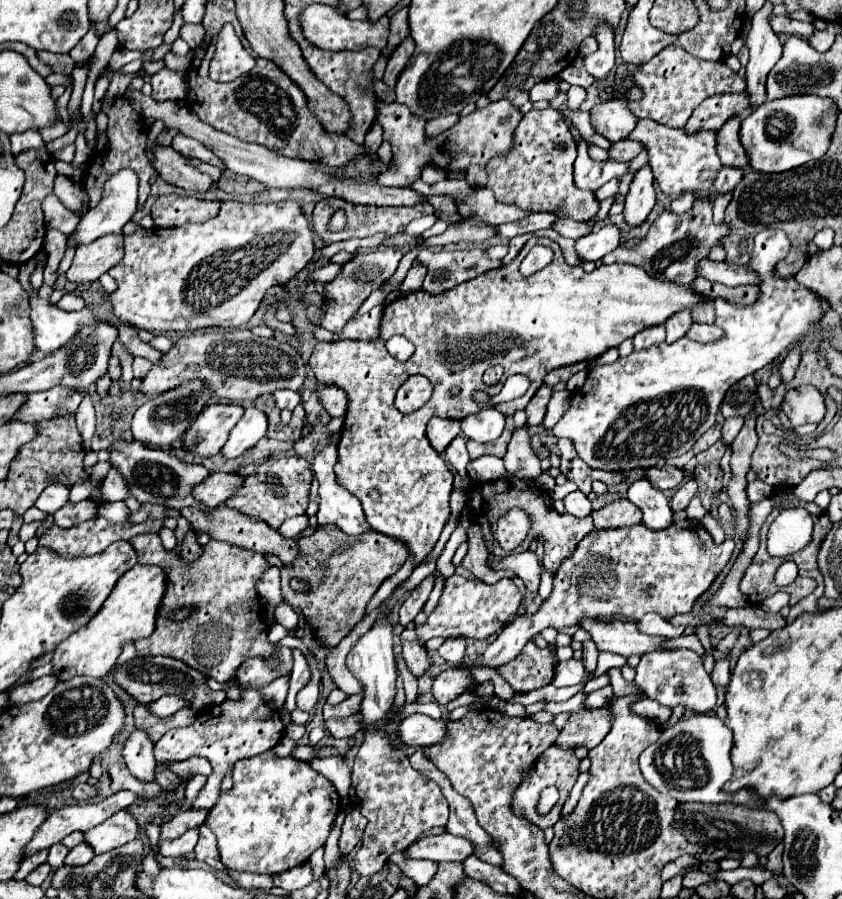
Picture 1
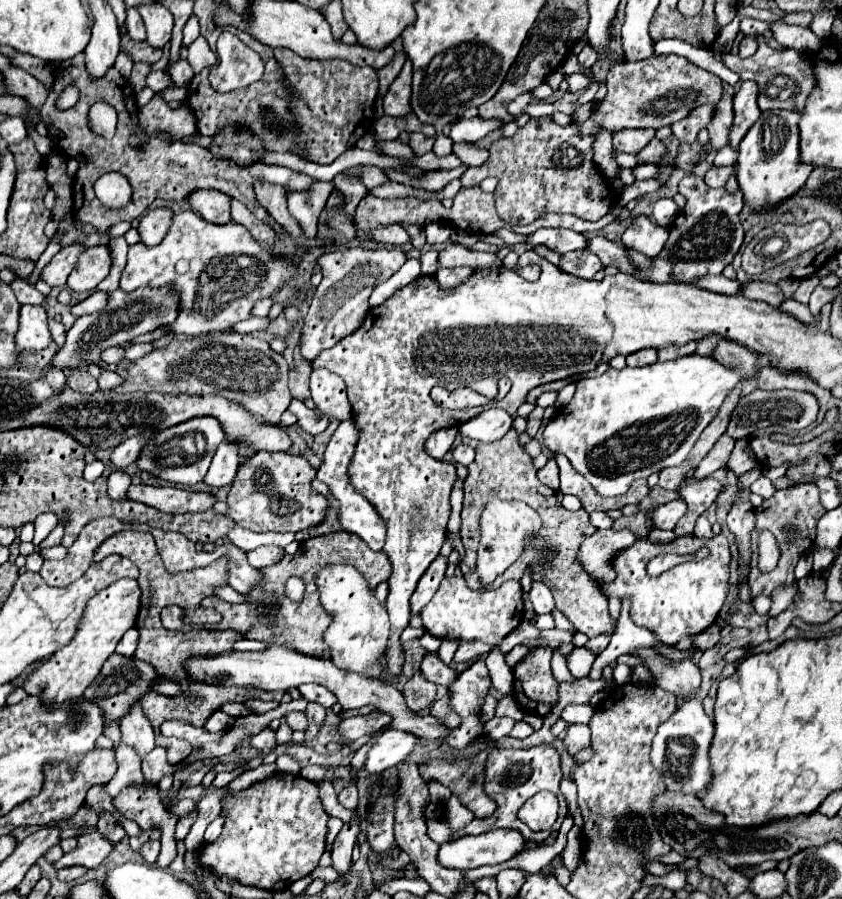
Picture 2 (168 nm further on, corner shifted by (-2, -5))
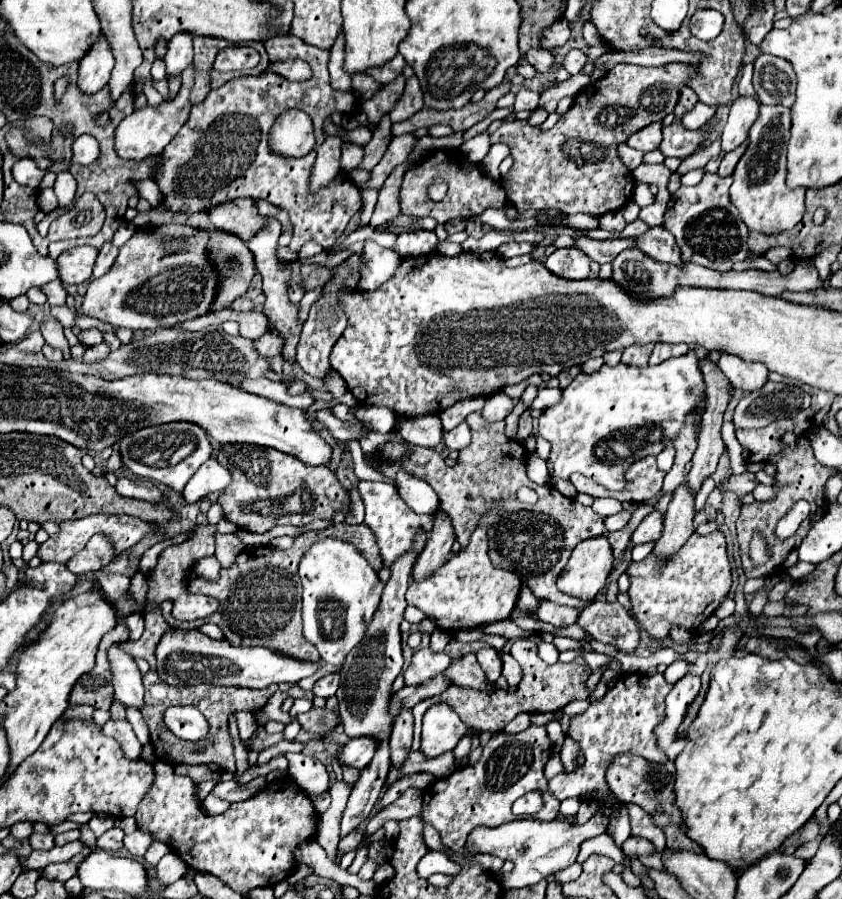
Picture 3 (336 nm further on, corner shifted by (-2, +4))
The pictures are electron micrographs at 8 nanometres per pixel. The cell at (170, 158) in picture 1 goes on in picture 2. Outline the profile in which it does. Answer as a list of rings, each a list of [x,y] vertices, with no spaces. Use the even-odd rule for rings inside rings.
[[[216,188],[194,190],[194,192],[190,192],[190,196],[186,200],[192,206],[192,210],[196,214],[200,214],[208,222],[222,224],[222,222],[230,222],[232,220],[230,218],[228,194],[224,194],[224,192],[216,190]]]

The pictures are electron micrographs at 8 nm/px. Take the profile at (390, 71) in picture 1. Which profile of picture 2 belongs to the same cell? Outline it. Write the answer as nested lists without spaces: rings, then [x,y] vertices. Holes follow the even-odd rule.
[[[406,60],[398,78],[392,82],[384,96],[384,112],[388,116],[404,116],[410,112],[410,84],[412,84],[412,62]]]

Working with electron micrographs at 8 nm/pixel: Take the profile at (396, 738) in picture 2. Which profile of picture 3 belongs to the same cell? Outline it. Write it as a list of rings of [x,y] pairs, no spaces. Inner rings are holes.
[[[358,739],[358,741],[348,741],[344,745],[338,763],[354,769],[364,769],[370,763],[370,757],[374,757],[374,741]]]

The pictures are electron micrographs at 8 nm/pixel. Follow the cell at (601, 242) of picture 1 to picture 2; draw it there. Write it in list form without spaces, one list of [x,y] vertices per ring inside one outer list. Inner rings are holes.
[[[574,250],[570,254],[564,254],[562,260],[560,260],[560,268],[566,270],[568,274],[574,274],[578,278],[584,278],[584,280],[592,280],[594,274],[598,270],[602,270],[602,262],[596,254],[588,252],[588,250]]]

